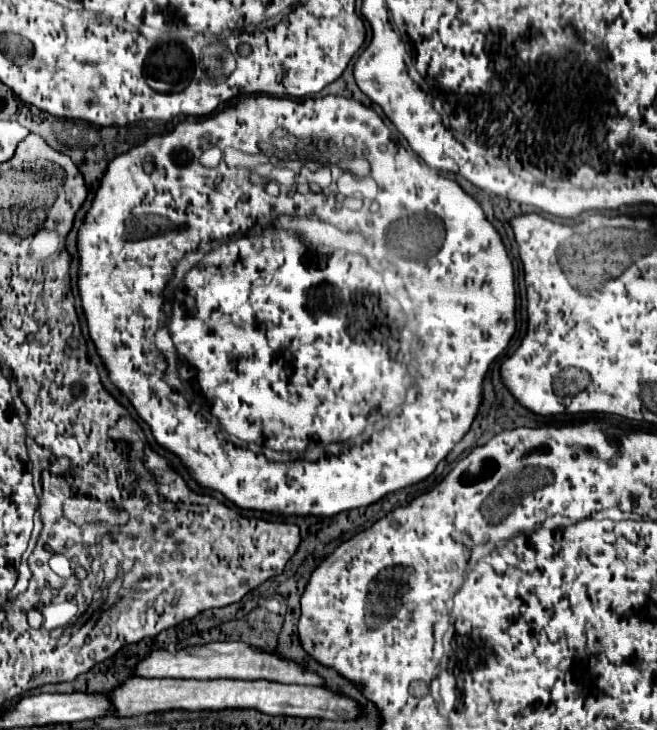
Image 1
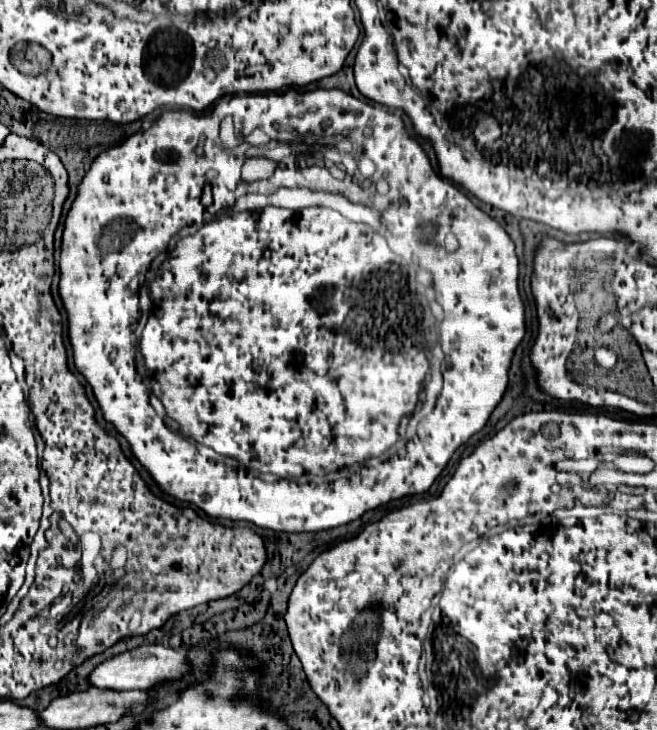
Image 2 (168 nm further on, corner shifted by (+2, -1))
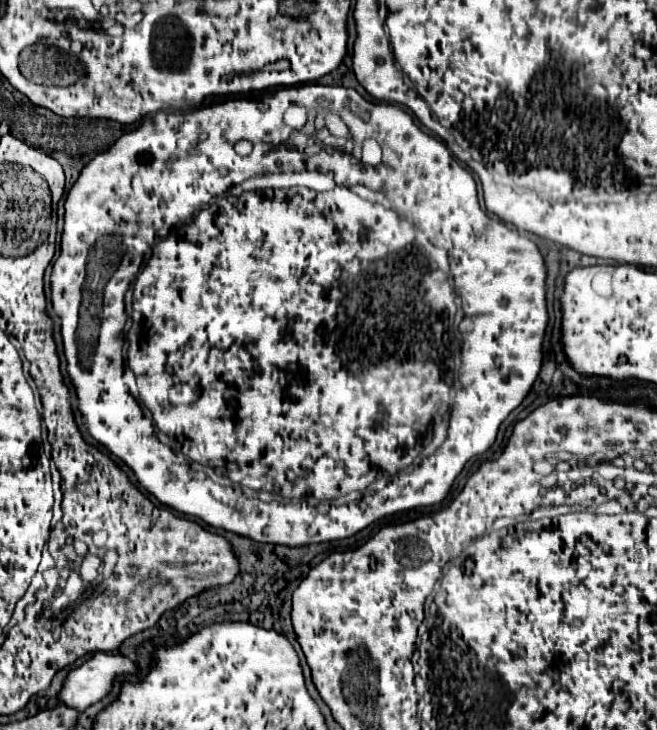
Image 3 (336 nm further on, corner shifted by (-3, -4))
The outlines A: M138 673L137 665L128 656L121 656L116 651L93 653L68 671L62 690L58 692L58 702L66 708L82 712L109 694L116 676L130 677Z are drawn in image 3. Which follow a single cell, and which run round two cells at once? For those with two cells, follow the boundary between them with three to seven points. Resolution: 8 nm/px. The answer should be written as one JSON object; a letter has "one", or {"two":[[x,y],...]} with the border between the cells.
{"A":"one"}

